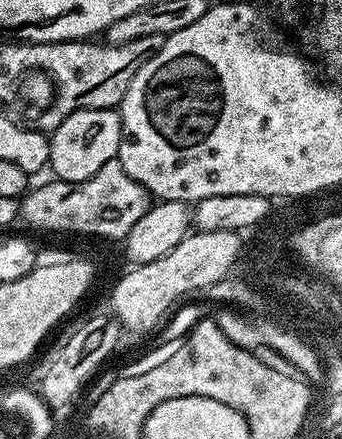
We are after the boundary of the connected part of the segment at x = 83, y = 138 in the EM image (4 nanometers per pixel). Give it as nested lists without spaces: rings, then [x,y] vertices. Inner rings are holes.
[[[116,109],[71,112],[71,116],[67,116],[67,120],[63,120],[63,124],[59,124],[59,128],[55,128],[49,134],[48,169],[54,170],[57,173],[54,175],[62,182],[82,182],[91,176],[95,176],[95,172],[99,172],[103,168],[103,164],[116,159],[120,143],[121,115]]]

